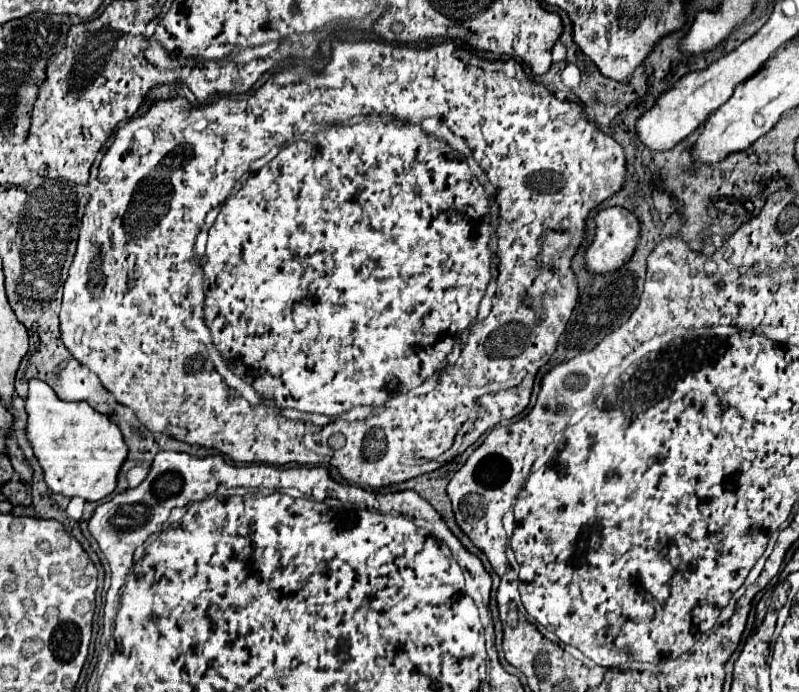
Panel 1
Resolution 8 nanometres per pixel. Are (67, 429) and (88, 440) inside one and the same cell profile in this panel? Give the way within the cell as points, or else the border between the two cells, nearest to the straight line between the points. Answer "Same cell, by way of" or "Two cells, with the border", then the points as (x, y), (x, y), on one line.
Same cell, by way of (78, 430)

